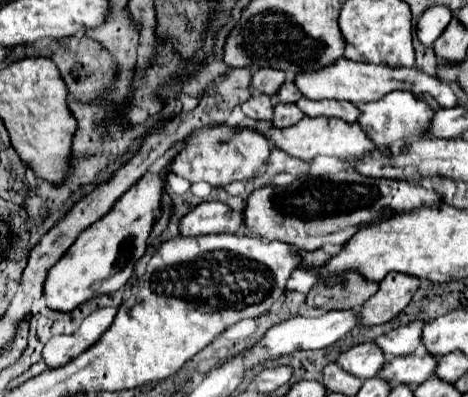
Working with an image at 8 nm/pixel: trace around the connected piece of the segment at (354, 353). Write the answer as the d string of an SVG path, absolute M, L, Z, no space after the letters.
M362 343L362 345L354 345L348 351L340 353L340 357L336 359L336 365L348 371L350 375L368 379L368 377L374 377L382 369L384 361L386 359L382 351L378 351L374 343Z

